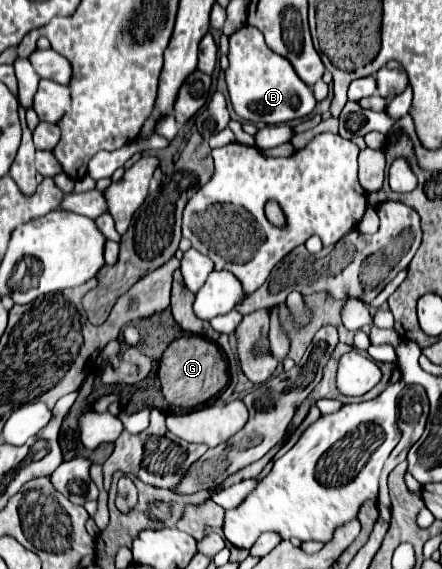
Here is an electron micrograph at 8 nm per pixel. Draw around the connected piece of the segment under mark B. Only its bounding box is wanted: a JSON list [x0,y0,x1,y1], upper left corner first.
[226,26,316,124]

